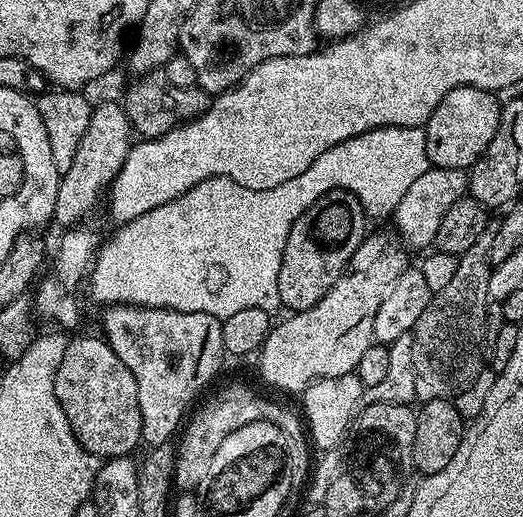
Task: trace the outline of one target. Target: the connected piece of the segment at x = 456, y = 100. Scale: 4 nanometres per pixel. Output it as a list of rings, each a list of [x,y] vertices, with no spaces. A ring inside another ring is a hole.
[[[462,84],[441,98],[425,125],[425,148],[434,167],[469,170],[485,154],[489,142],[493,142],[493,134],[497,134],[501,104],[495,101],[495,96],[494,91],[486,88]]]

